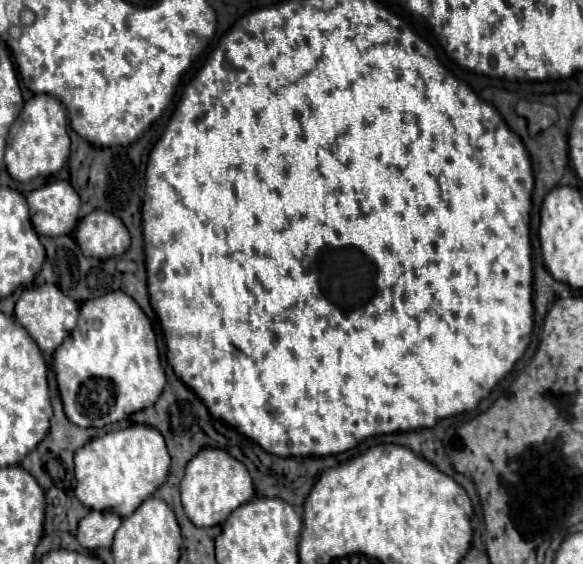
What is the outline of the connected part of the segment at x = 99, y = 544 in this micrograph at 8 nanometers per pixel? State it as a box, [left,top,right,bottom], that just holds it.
[76,510,120,548]

